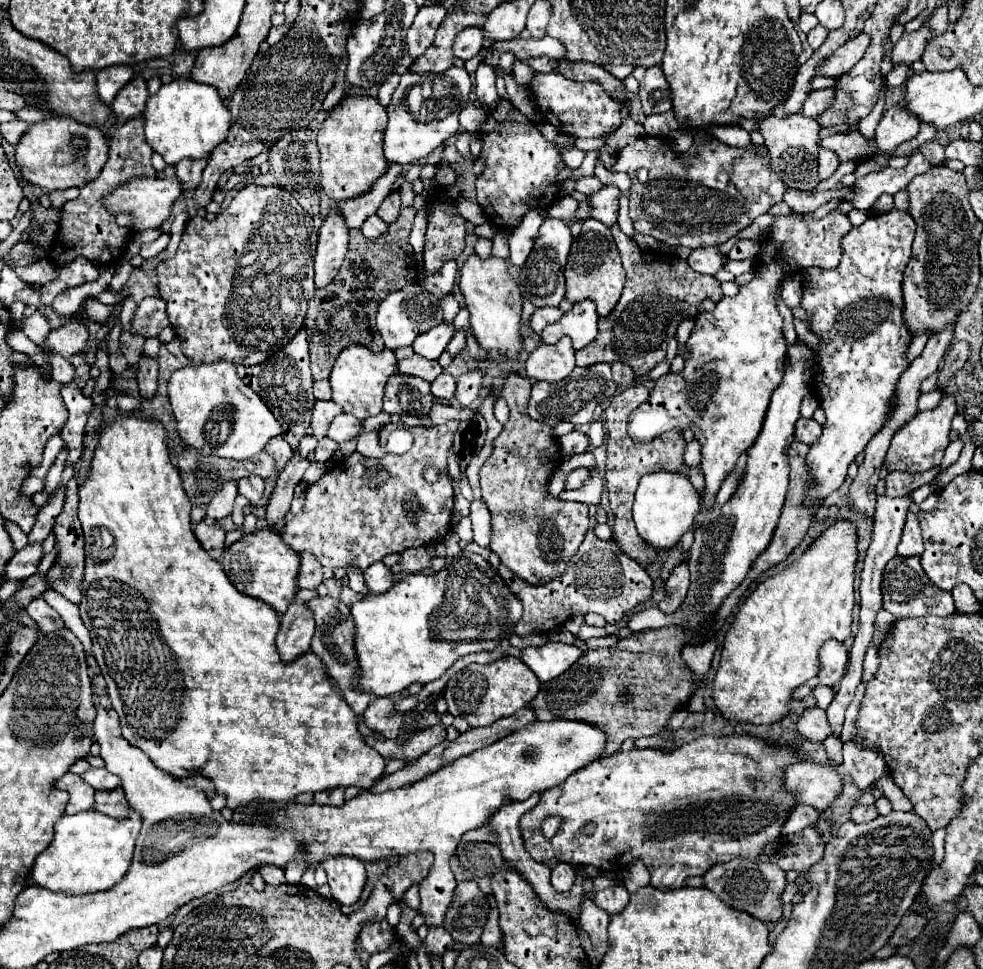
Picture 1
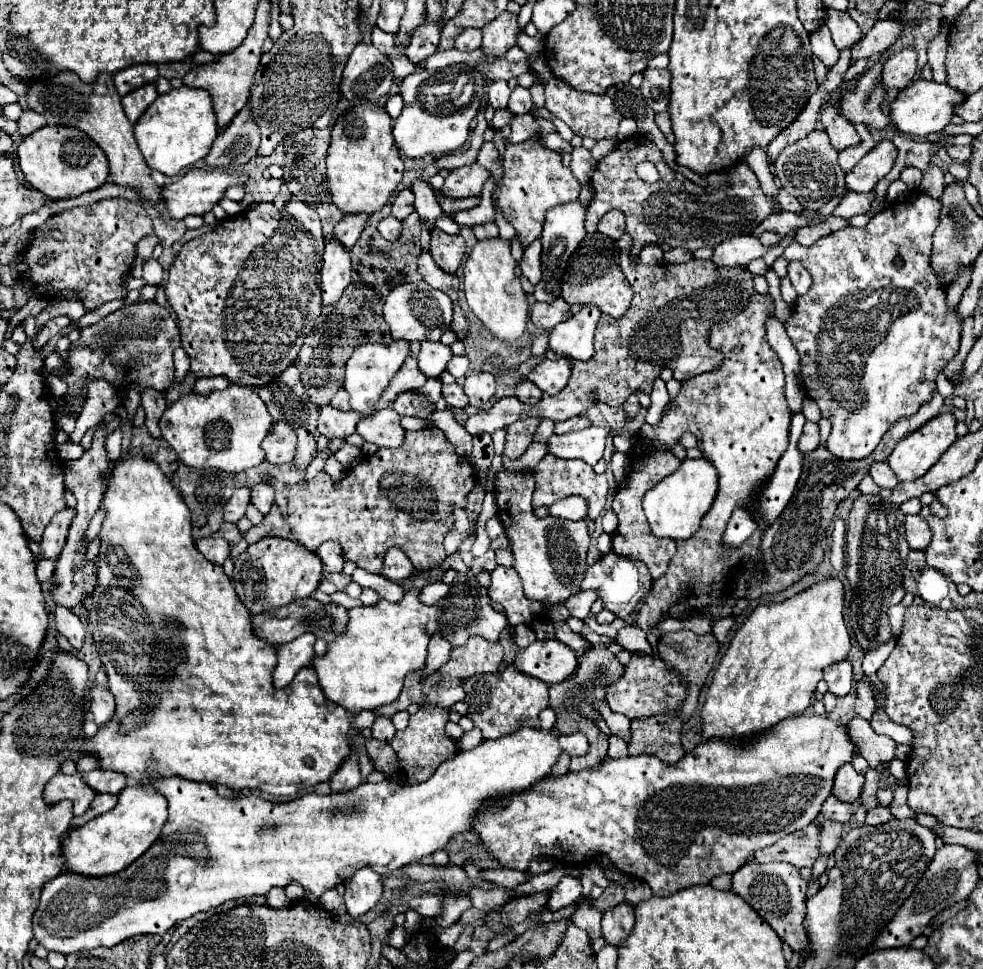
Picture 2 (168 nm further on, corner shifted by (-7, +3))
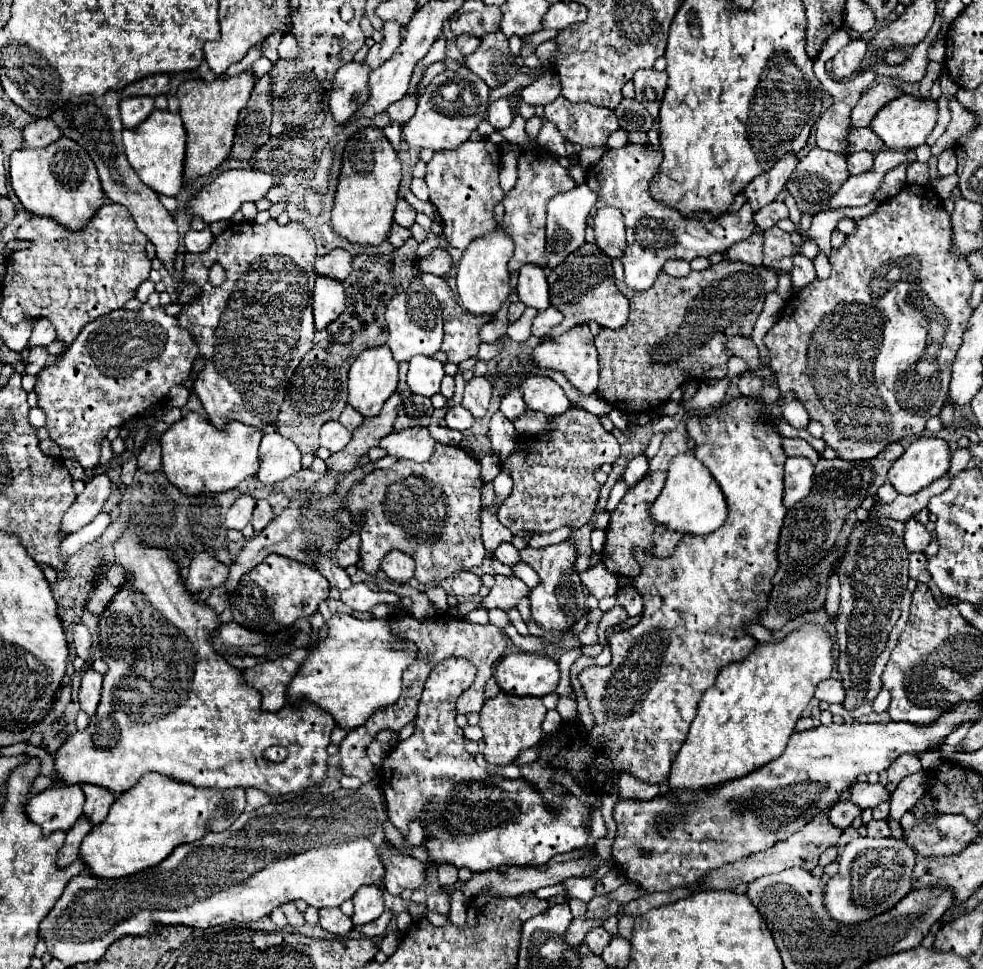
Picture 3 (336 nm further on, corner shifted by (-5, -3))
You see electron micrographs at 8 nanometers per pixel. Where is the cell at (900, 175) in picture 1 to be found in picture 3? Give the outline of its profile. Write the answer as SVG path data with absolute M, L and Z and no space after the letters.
M872 200L864 206L858 206L858 208L836 208L836 210L824 210L820 214L814 216L812 220L812 226L806 230L806 238L814 238L816 244L820 246L822 252L826 252L830 256L830 236L832 230L836 230L838 222L842 218L852 218L852 220L858 220L862 216L870 216L876 208L879 206L878 200Z

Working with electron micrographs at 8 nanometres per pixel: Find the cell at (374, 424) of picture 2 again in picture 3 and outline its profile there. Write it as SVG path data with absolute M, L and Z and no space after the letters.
M408 428L402 432L392 430L388 436L384 436L378 442L378 448L382 448L388 456L396 458L408 458L416 462L426 462L434 448L434 438L430 436L428 428Z

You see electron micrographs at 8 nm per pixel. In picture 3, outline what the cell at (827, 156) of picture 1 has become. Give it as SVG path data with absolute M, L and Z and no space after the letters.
M856 152L856 154L848 154L846 160L848 160L848 172L850 174L858 174L858 172L866 172L866 168L872 168L874 154Z

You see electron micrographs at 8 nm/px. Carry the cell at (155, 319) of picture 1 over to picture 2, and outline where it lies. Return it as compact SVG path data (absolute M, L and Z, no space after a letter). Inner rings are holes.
M132 304L124 306L98 322L80 330L80 338L70 344L68 358L64 360L68 372L62 374L68 390L64 394L66 404L70 406L70 414L78 416L88 398L86 380L106 380L114 388L130 388L136 386L138 392L144 388L168 390L174 378L172 354L180 346L180 330L172 318L166 318L166 308L160 304ZM116 324L122 328L120 338L116 338Z

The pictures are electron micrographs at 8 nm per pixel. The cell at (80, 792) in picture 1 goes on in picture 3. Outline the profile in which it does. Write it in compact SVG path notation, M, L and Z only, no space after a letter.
M78 784L52 786L38 794L32 794L26 804L26 814L48 836L56 830L70 830L82 816L82 804L86 796Z

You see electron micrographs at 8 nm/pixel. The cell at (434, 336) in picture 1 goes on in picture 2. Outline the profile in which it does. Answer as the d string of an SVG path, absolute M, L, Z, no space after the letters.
M424 342L418 354L418 368L426 378L438 378L446 370L450 358L450 346L444 346L440 342Z

